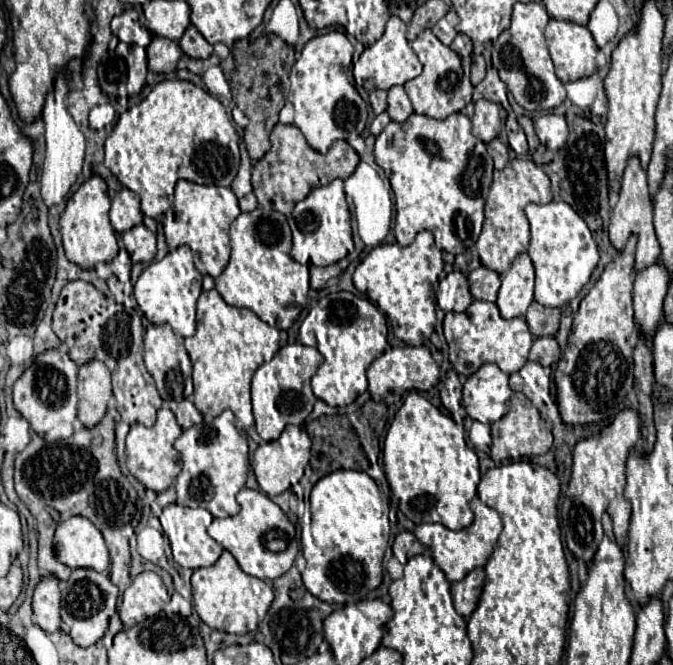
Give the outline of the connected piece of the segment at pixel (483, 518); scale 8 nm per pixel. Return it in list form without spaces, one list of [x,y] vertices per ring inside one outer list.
[[[479,497],[471,499],[471,511],[475,513],[475,519],[469,527],[465,527],[461,531],[451,531],[441,523],[421,523],[415,527],[415,537],[431,549],[435,563],[441,567],[441,571],[445,573],[445,577],[451,583],[461,581],[475,567],[483,567],[487,563],[487,559],[491,557],[495,543],[497,543],[497,537],[501,533],[499,513],[495,509],[487,507]]]

